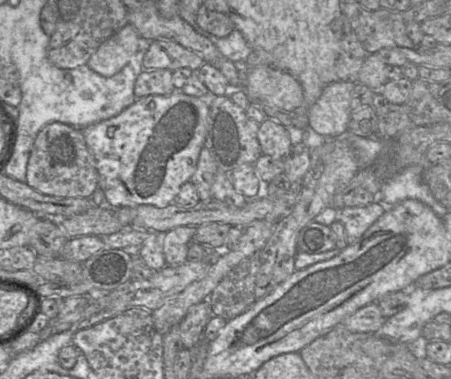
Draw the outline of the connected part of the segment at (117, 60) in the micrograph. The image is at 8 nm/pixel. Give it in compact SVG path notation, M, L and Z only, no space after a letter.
M126 24L97 48L86 65L101 76L114 76L139 50L139 38L135 28Z

